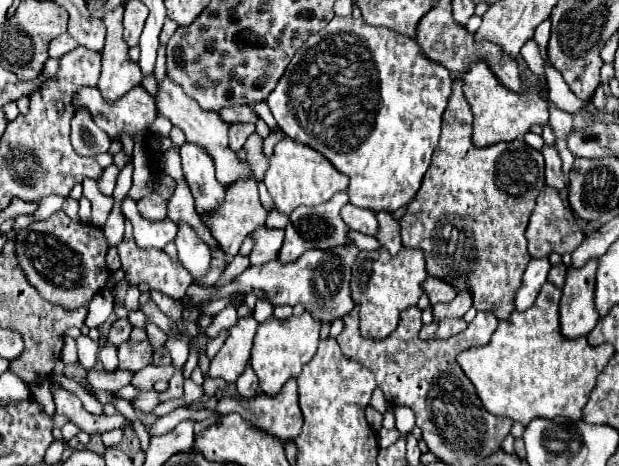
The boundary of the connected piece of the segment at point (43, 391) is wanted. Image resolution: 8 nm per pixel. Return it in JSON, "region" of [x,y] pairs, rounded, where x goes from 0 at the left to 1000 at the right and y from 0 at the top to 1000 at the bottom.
{"region":[[[73,815],[73,820],[63,820],[63,824],[50,824],[47,828],[50,837],[50,850],[69,867],[69,880],[73,888],[86,888],[86,854],[82,854],[82,820]]]}

